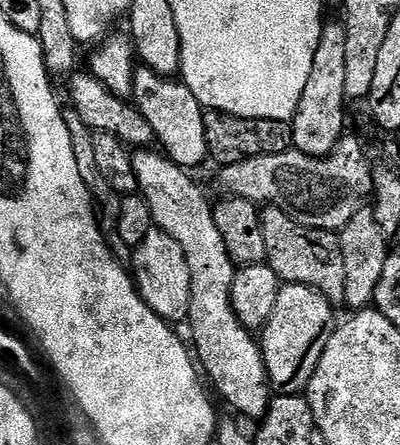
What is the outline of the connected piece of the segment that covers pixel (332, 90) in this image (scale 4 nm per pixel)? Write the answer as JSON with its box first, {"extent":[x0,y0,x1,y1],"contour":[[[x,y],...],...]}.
{"extent":[291,44,345,158],"contour":[[[322,44],[317,50],[317,55],[313,61],[313,71],[307,80],[307,88],[301,97],[301,103],[297,109],[297,115],[291,119],[293,128],[293,149],[303,152],[307,156],[315,156],[316,158],[325,158],[331,151],[337,147],[337,143],[341,141],[345,130],[345,114],[337,107],[337,94],[339,98],[339,86],[333,82],[325,82],[329,78],[329,74],[325,69],[330,66],[331,69],[340,71],[345,64],[345,52],[340,45],[329,46]]]}

